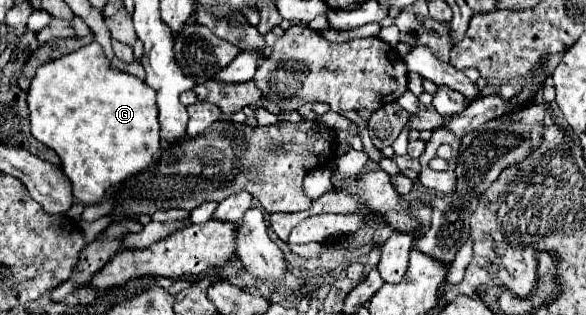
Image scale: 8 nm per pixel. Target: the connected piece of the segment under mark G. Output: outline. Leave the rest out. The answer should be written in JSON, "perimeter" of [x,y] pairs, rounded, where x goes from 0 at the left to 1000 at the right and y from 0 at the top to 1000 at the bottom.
{"perimeter":[[[166,133],[67,210],[46,292],[46,330],[53,356],[53,425],[97,483],[108,546],[121,571],[125,622],[142,648],[172,641],[183,597],[200,590],[224,552],[251,533],[271,483],[265,292],[244,254],[200,222],[179,184]]]}

